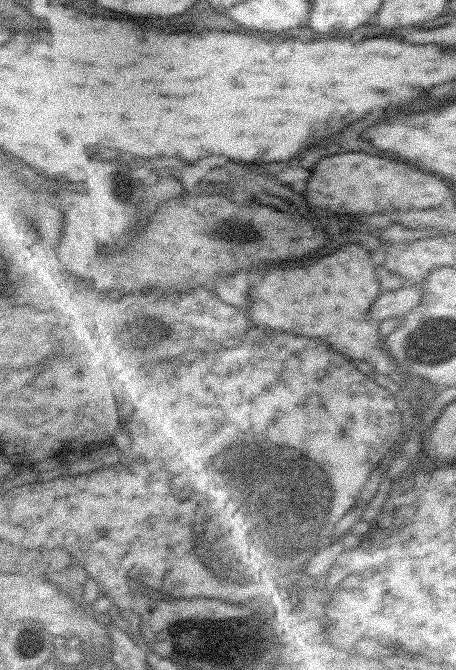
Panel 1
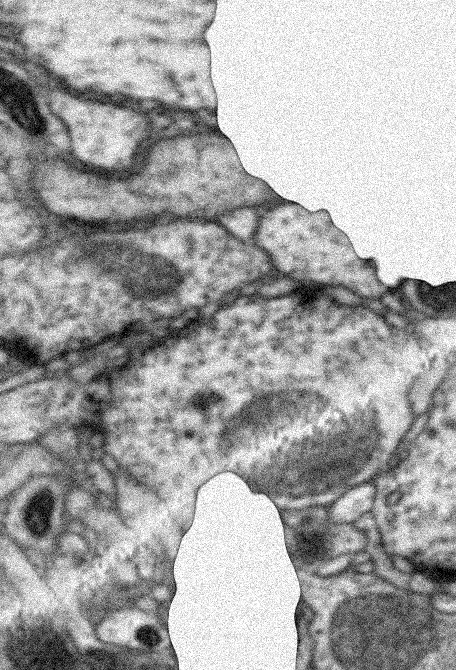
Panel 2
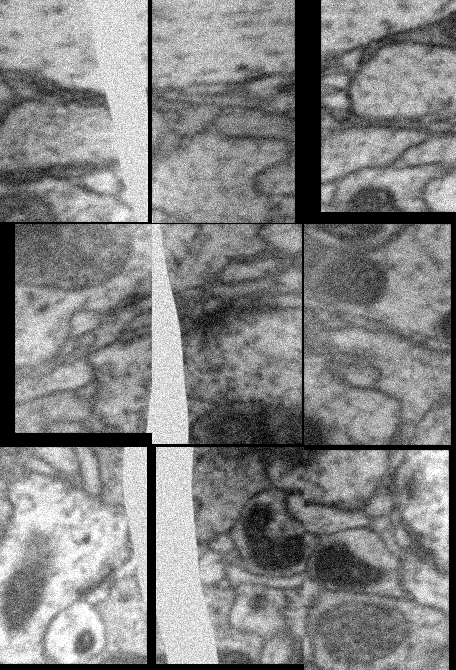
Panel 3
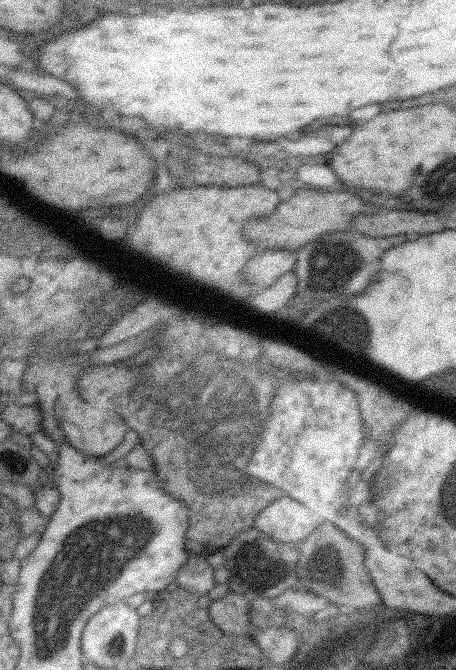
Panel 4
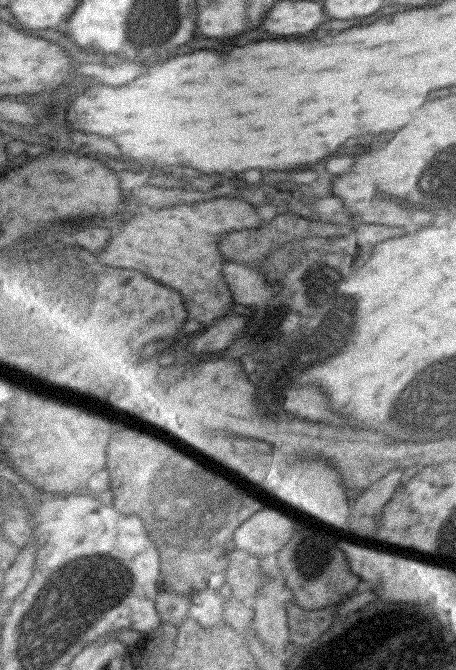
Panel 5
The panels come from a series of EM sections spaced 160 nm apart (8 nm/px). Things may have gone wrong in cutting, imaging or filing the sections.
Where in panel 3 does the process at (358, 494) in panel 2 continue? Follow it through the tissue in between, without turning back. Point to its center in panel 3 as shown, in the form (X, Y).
(313, 518)

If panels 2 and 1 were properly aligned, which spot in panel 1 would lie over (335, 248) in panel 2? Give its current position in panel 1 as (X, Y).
(308, 305)

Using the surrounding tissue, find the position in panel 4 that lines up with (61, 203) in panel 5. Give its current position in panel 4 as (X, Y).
(72, 167)

